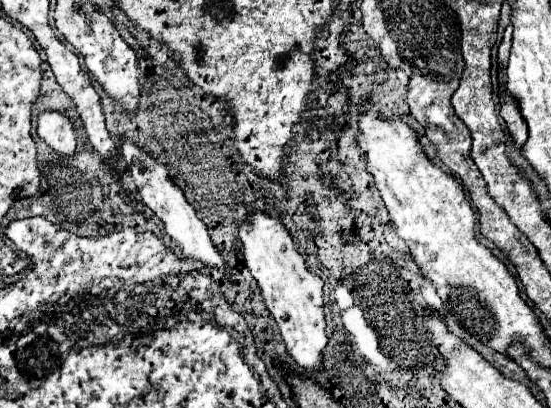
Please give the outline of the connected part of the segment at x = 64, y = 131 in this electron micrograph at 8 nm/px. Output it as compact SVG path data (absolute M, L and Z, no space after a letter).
M45 110L39 114L39 128L37 128L39 138L49 144L59 156L73 156L75 154L75 132L67 116L59 112Z

